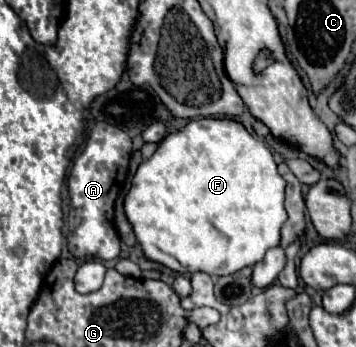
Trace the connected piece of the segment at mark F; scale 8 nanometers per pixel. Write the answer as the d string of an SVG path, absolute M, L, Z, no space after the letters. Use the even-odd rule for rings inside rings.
M197 118L197 120L189 120L179 132L167 134L159 148L155 150L155 154L149 160L143 160L131 180L131 188L125 196L125 214L135 230L135 236L145 252L145 256L149 260L161 262L167 268L181 272L181 274L191 274L191 272L207 272L211 276L225 276L225 274L235 274L245 266L253 266L257 264L265 252L273 246L277 246L281 242L281 226L287 220L287 212L283 208L283 198L285 198L285 180L283 176L277 172L277 164L273 160L271 150L265 146L265 142L255 136L251 136L251 132L237 120L233 118Z

